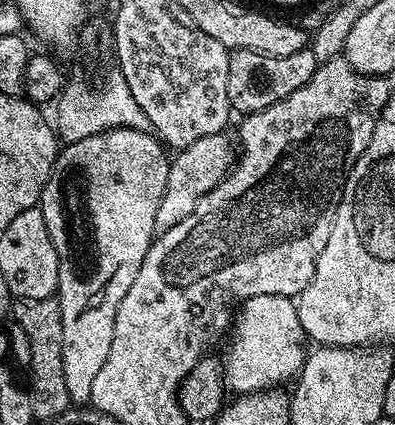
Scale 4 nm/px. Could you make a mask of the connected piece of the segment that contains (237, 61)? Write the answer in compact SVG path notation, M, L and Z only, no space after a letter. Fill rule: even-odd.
M231 50L228 60L228 100L231 111L245 116L257 110L268 108L296 92L296 88L304 88L308 80L312 80L318 71L319 62L309 50L292 52L292 56L268 56L251 50Z

